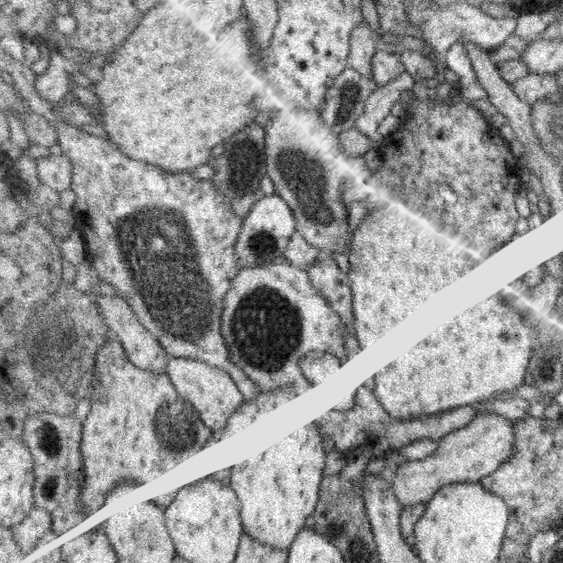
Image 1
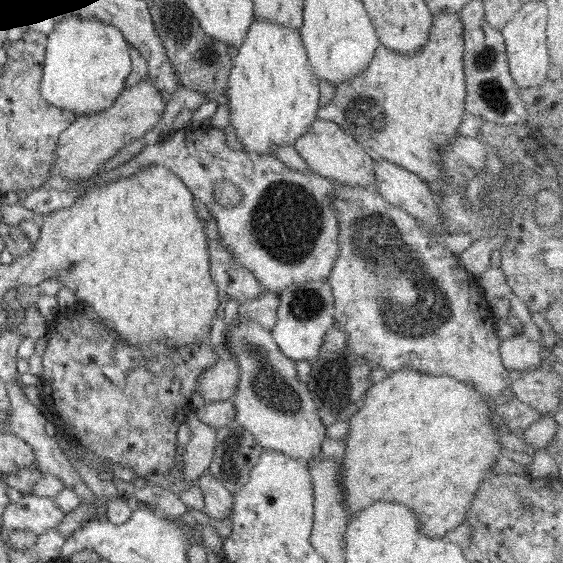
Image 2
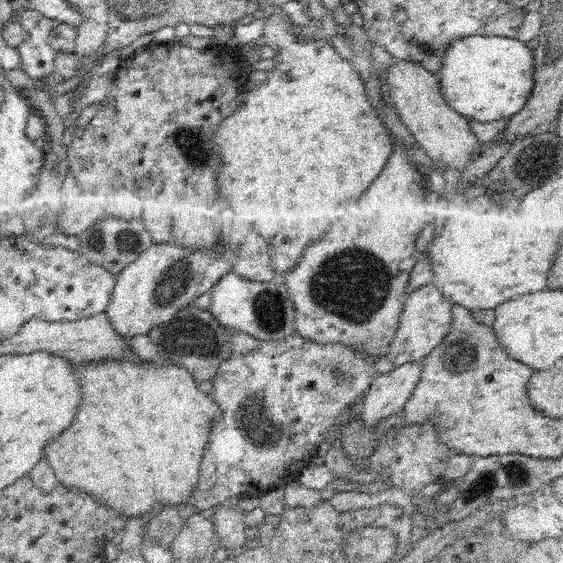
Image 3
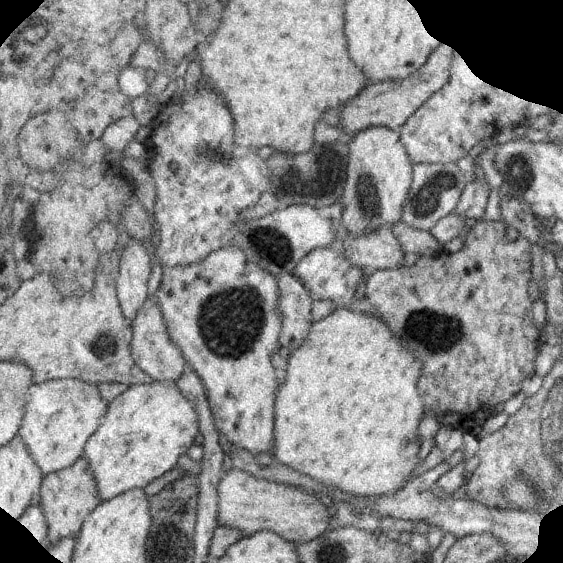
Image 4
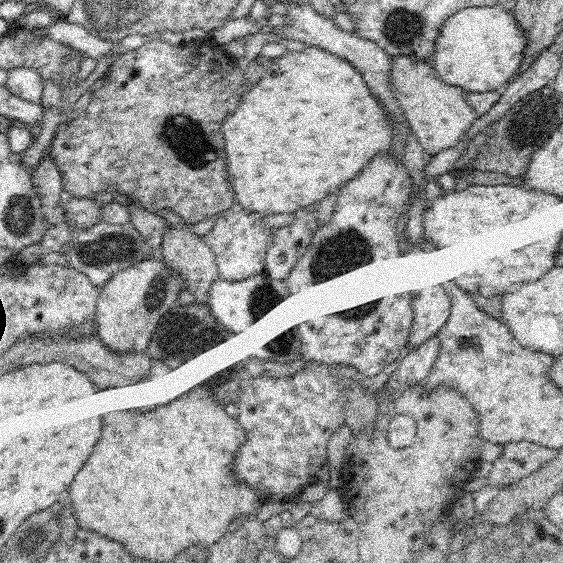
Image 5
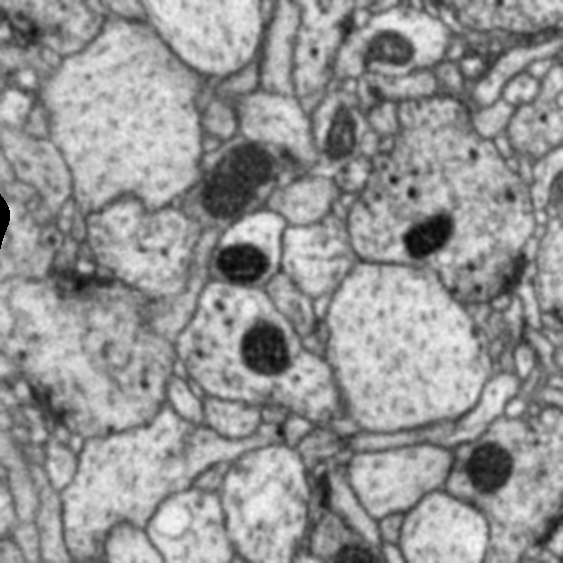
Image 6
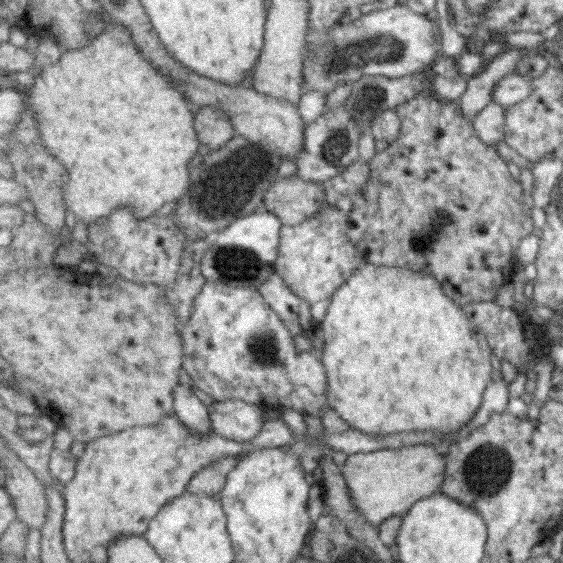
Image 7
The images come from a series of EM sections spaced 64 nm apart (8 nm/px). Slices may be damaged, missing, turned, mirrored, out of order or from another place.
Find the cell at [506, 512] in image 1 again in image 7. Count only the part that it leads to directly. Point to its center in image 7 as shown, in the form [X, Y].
[443, 542]

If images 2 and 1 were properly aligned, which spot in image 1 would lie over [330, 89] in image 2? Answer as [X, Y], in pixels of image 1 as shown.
[219, 479]

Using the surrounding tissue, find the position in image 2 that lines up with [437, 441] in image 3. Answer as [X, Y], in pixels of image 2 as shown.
[447, 139]

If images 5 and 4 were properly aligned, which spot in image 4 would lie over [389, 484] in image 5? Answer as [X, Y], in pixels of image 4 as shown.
[85, 188]

